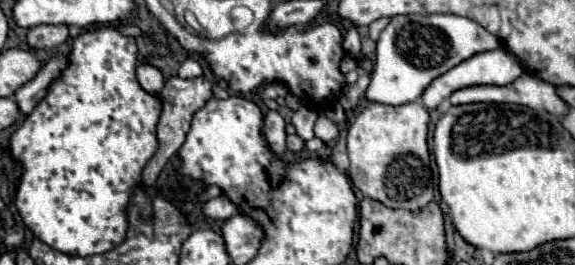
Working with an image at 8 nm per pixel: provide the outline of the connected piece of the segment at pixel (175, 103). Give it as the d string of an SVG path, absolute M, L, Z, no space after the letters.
M172 76L166 84L164 84L164 90L160 92L160 100L162 100L162 116L160 116L160 122L158 122L158 142L160 142L160 148L158 152L152 156L152 160L146 164L144 172L142 172L142 182L144 186L154 186L160 170L166 166L166 162L176 154L176 150L184 144L184 138L190 130L190 120L194 116L196 110L200 110L206 100L212 98L212 84L198 76L198 78L180 78L180 76Z

